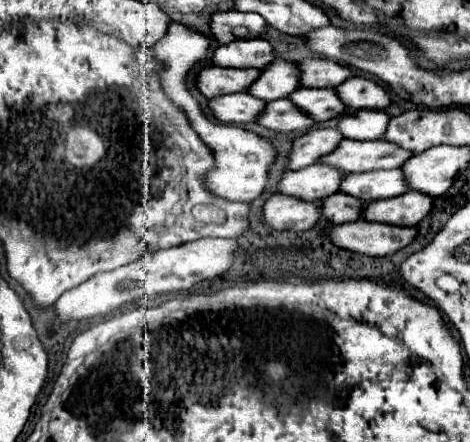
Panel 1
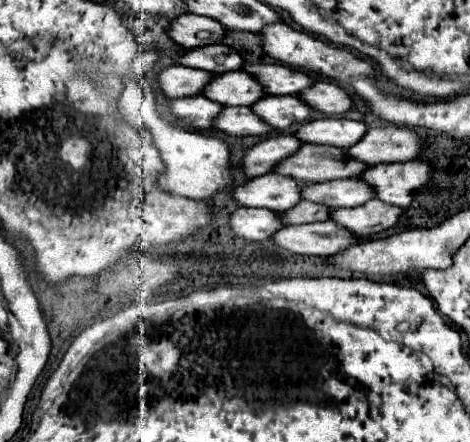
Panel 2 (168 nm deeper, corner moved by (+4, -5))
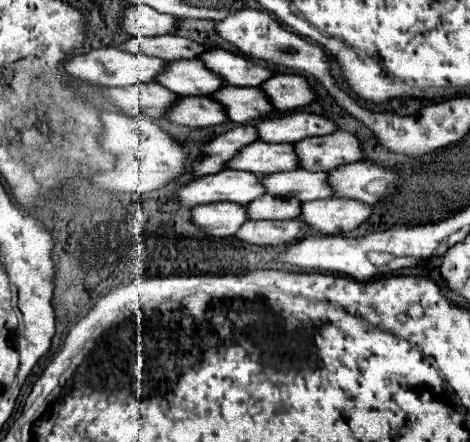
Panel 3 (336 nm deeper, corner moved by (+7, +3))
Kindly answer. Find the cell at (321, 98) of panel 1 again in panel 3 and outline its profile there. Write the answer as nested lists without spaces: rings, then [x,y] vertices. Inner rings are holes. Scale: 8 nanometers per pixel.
[[[225,86],[219,92],[215,92],[213,98],[225,106],[229,120],[237,124],[263,120],[277,112],[261,88]]]

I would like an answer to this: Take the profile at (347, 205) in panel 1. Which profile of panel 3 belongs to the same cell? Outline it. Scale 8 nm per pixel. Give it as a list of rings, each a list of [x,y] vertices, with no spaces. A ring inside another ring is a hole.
[[[265,194],[247,206],[251,220],[291,220],[301,216],[301,202],[293,198],[277,198]]]

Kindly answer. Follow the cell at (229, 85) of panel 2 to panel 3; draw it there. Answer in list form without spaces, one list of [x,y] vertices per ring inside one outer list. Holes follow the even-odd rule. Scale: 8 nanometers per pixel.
[[[175,60],[167,64],[157,84],[169,88],[179,96],[213,96],[217,88],[227,86],[221,76],[209,72],[201,60]]]

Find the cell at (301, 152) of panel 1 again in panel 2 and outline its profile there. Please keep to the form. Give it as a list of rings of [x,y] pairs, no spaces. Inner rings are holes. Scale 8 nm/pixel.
[[[270,136],[246,150],[242,172],[248,178],[262,176],[270,172],[280,160],[296,152],[296,148],[300,148],[300,140],[294,136]]]

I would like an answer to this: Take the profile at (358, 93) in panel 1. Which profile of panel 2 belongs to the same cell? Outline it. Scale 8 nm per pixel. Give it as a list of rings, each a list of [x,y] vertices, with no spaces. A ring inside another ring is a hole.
[[[322,80],[312,84],[310,88],[300,90],[298,98],[304,104],[308,104],[312,110],[318,110],[318,112],[330,114],[330,116],[344,114],[352,108],[352,100],[348,98],[348,94],[342,88],[338,88],[332,82],[322,82]]]

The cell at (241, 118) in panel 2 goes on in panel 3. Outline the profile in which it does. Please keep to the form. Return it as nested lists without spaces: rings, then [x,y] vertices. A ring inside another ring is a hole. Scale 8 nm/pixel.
[[[183,96],[179,102],[169,110],[167,118],[175,124],[191,126],[191,128],[205,128],[229,122],[221,104],[215,104],[213,98],[205,96]]]

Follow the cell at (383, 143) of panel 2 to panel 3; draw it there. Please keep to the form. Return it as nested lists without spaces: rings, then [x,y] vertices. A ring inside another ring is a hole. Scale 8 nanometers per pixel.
[[[345,130],[327,136],[305,138],[295,144],[301,168],[311,172],[331,172],[333,168],[361,160],[361,140]]]

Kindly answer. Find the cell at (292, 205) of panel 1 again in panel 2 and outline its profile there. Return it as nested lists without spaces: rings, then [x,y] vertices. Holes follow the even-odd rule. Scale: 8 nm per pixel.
[[[236,208],[230,214],[230,228],[236,236],[246,240],[268,240],[276,228],[280,228],[280,222],[276,220],[276,212],[266,208]]]

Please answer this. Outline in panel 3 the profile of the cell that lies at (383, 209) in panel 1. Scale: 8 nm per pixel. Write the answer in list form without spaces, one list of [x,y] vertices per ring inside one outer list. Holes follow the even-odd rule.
[[[313,200],[303,202],[301,218],[311,232],[319,234],[349,234],[361,226],[373,214],[373,206],[361,204],[361,200]]]

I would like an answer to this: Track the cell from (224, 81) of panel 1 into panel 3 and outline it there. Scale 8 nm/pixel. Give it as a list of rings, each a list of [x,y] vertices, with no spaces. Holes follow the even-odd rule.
[[[99,48],[99,50],[91,50],[87,54],[75,56],[65,64],[65,70],[75,76],[81,78],[85,82],[91,84],[101,84],[101,86],[117,86],[117,88],[125,88],[125,86],[133,86],[139,82],[155,82],[157,76],[161,74],[161,68],[165,68],[165,60],[155,58],[155,56],[141,56],[141,54],[131,54],[119,48]]]

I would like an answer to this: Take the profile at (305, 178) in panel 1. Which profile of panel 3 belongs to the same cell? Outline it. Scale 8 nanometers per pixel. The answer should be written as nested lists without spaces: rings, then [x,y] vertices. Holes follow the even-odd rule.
[[[223,170],[217,174],[201,176],[191,184],[179,188],[177,200],[193,208],[197,204],[211,204],[211,202],[249,204],[255,198],[261,198],[263,194],[265,188],[261,184],[261,176],[253,172]]]

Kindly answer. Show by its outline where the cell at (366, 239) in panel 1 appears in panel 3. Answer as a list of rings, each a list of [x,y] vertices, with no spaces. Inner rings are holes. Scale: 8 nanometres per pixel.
[[[299,218],[273,222],[273,220],[247,220],[241,230],[235,234],[237,238],[249,244],[261,246],[279,246],[279,244],[293,244],[307,234],[305,224]]]

